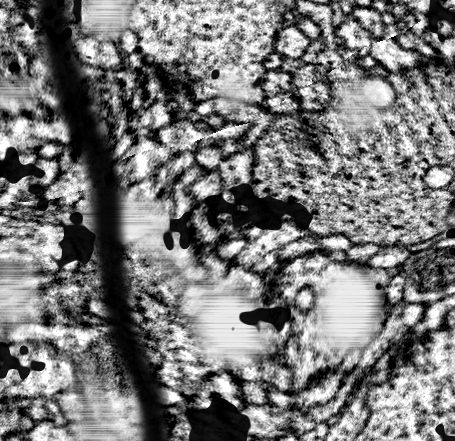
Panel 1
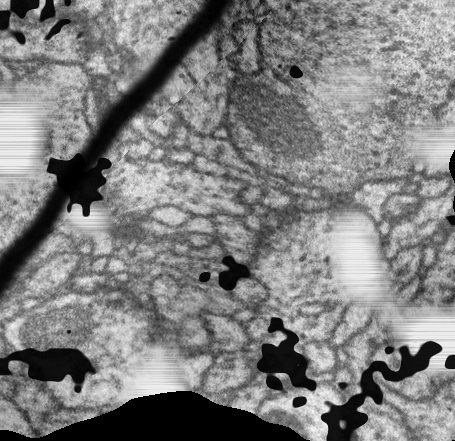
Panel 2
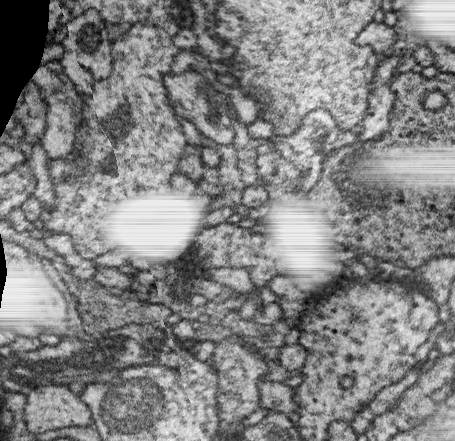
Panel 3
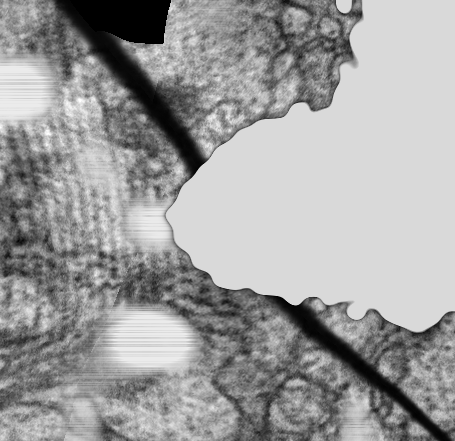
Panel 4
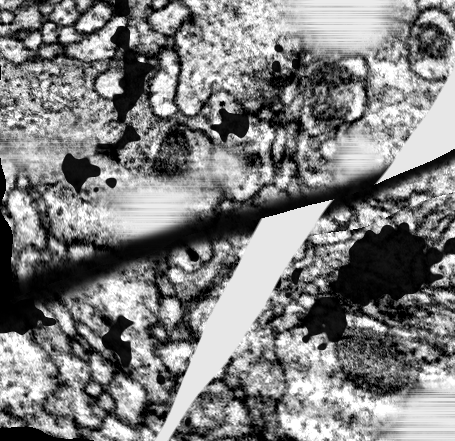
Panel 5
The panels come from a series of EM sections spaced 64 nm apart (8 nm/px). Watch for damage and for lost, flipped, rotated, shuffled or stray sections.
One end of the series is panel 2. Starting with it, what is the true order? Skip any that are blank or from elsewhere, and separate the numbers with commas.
2, 3, 5, 4, 1

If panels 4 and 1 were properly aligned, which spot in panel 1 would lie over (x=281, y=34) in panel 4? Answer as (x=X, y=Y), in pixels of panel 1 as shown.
(x=276, y=51)

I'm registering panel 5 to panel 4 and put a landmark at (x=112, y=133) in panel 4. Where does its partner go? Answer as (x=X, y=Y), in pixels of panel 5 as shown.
(x=366, y=107)

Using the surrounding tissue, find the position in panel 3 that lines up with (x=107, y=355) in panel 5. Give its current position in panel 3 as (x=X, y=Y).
(x=350, y=413)

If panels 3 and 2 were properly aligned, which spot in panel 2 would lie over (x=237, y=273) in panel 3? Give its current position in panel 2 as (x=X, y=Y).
(x=165, y=209)

